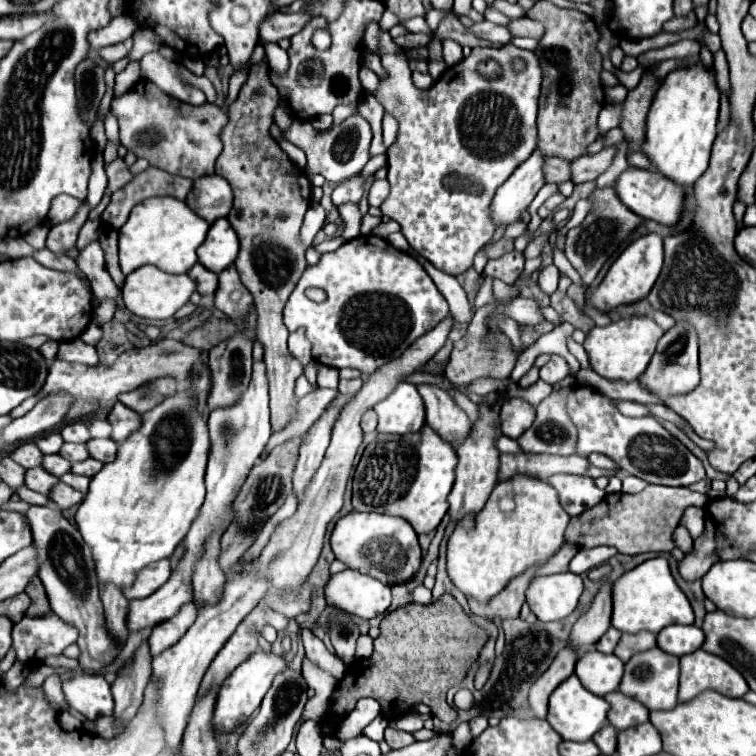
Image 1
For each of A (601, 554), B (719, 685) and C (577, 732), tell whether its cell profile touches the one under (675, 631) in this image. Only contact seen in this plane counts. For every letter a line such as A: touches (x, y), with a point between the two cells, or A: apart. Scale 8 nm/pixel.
A: apart
B: touches (690, 653)
C: apart

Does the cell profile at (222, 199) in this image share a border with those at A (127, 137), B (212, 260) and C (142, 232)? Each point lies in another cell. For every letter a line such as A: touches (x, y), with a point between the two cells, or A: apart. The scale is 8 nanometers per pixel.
A: touches (203, 175)
B: touches (217, 219)
C: touches (196, 212)

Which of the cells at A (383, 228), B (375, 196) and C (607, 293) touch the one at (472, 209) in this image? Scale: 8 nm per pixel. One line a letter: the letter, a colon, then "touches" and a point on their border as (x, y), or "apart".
A: touches (396, 223)
B: touches (389, 191)
C: apart

